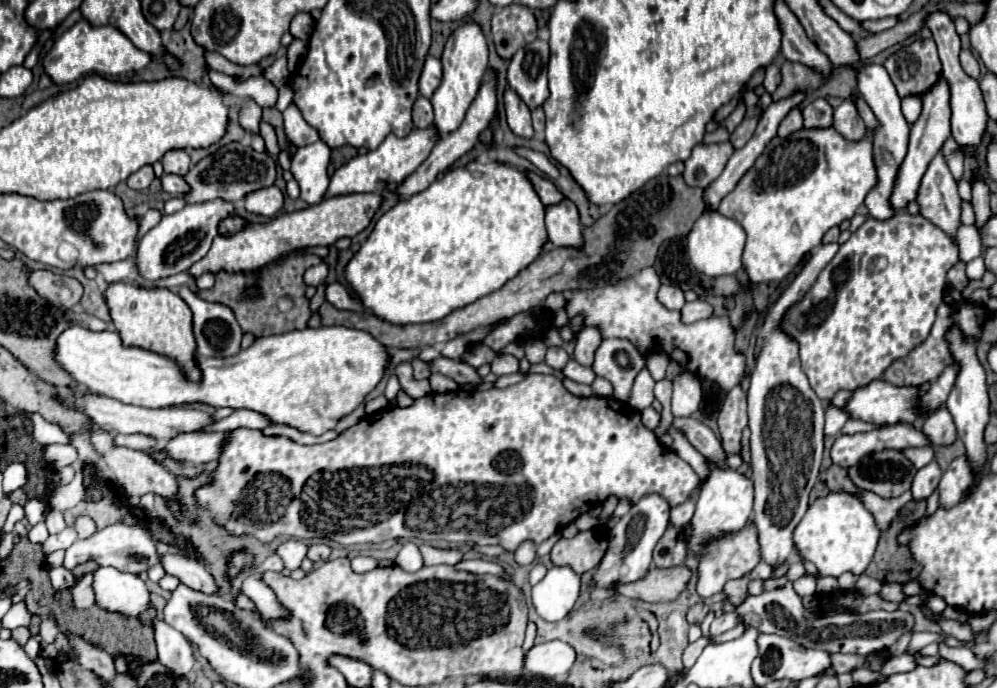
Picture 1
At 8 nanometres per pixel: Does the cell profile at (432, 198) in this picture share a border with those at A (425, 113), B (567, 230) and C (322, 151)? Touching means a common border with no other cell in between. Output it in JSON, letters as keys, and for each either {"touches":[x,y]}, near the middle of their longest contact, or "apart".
{"A":"apart","B":{"touches":[544,223]},"C":"apart"}

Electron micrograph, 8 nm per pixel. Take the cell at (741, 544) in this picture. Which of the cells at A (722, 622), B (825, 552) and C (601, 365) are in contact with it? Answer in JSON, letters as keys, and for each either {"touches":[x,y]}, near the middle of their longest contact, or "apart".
{"A":"apart","B":"apart","C":"apart"}

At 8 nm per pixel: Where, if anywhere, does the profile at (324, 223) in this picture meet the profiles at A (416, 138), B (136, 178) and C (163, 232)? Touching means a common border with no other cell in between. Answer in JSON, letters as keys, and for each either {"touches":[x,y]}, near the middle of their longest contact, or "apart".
{"A":{"touches":[353,192]},"B":"apart","C":{"touches":[204,256]}}

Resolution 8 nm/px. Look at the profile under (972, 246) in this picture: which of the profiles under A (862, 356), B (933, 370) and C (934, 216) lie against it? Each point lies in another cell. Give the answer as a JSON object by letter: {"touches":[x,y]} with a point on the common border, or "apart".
{"A":{"touches":[958,250]},"B":"apart","C":{"touches":[956,233]}}

